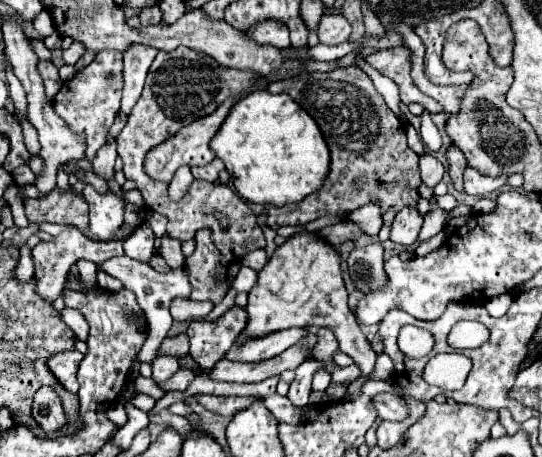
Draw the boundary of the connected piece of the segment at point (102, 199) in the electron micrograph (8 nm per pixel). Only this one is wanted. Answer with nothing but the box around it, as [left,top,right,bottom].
[84,184,124,240]

